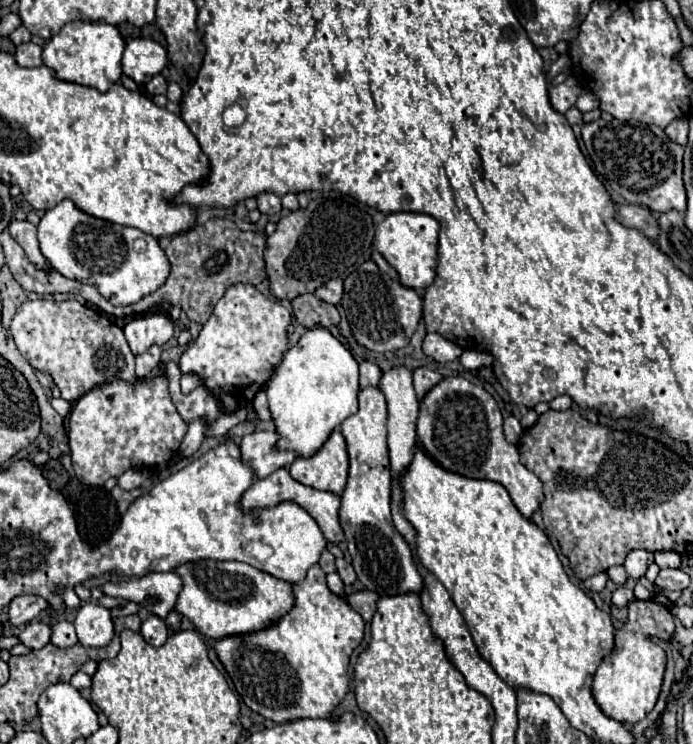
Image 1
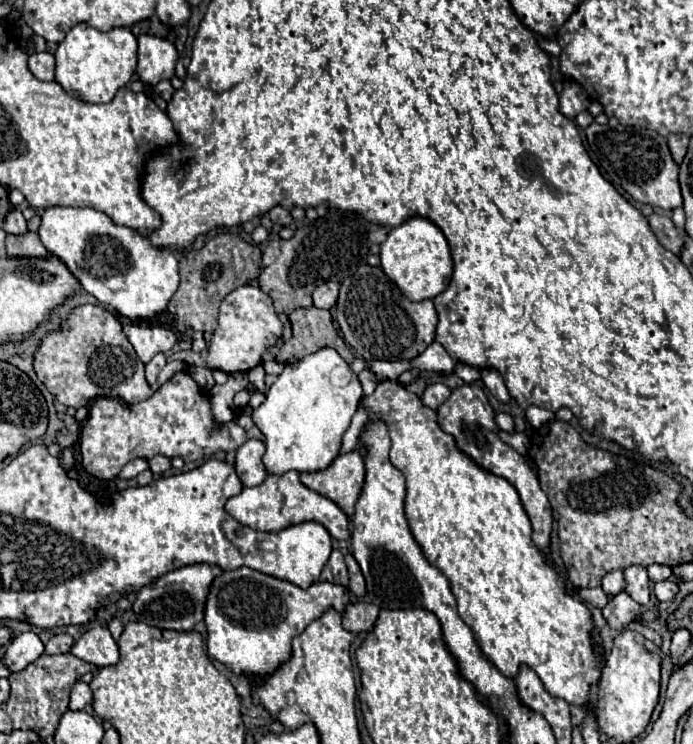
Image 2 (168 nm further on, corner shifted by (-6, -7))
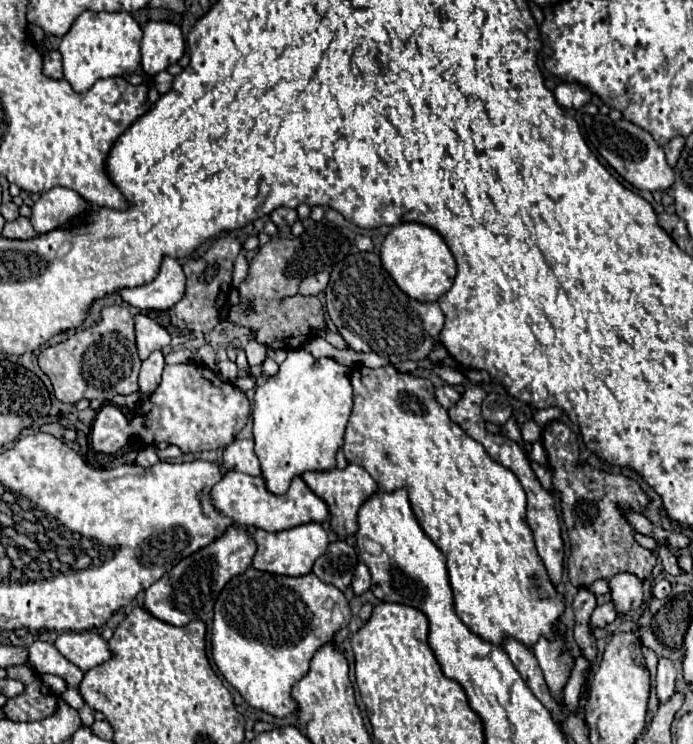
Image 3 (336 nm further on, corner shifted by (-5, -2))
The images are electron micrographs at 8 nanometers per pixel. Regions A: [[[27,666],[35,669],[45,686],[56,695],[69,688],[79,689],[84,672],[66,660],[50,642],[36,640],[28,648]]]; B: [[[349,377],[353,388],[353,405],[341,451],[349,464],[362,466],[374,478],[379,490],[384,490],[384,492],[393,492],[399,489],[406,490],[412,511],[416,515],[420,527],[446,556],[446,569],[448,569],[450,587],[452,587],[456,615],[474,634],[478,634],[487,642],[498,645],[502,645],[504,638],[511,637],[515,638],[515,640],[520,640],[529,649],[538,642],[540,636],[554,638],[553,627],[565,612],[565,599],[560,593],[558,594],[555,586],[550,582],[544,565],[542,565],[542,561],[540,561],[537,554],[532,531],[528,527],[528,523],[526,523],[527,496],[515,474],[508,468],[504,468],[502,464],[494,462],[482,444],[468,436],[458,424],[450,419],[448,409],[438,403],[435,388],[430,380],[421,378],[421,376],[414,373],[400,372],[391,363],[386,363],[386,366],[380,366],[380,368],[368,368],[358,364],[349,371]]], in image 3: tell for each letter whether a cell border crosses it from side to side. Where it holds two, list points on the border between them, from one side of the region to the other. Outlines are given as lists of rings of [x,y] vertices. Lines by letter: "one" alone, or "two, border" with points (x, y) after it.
A: two, border (40, 675), (42, 673), (53, 673), (68, 688)
B: one

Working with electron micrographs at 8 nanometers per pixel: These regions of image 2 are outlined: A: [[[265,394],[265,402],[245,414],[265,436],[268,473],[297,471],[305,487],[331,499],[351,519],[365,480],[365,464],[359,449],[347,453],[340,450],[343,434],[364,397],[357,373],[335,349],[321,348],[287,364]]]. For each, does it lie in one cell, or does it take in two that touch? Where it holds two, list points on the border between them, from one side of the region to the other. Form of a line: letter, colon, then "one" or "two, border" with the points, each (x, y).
A: two, border (340, 452), (325, 468), (300, 473)

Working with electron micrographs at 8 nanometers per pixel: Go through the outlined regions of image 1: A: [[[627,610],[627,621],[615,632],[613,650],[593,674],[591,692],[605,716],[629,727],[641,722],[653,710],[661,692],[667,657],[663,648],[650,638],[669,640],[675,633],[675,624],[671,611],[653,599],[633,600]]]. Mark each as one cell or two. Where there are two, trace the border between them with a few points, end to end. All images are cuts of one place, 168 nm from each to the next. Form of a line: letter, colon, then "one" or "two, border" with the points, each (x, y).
A: one

